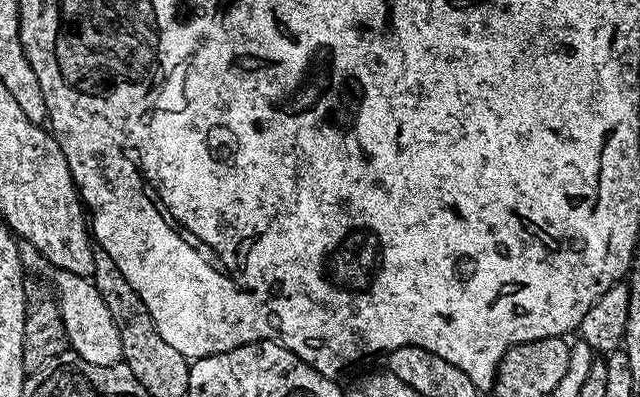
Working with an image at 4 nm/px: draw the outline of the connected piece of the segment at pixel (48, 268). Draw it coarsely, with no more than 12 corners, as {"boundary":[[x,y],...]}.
{"boundary":[[18,241],[26,275],[55,287],[72,353],[122,361],[121,337],[84,274],[58,270]]}

